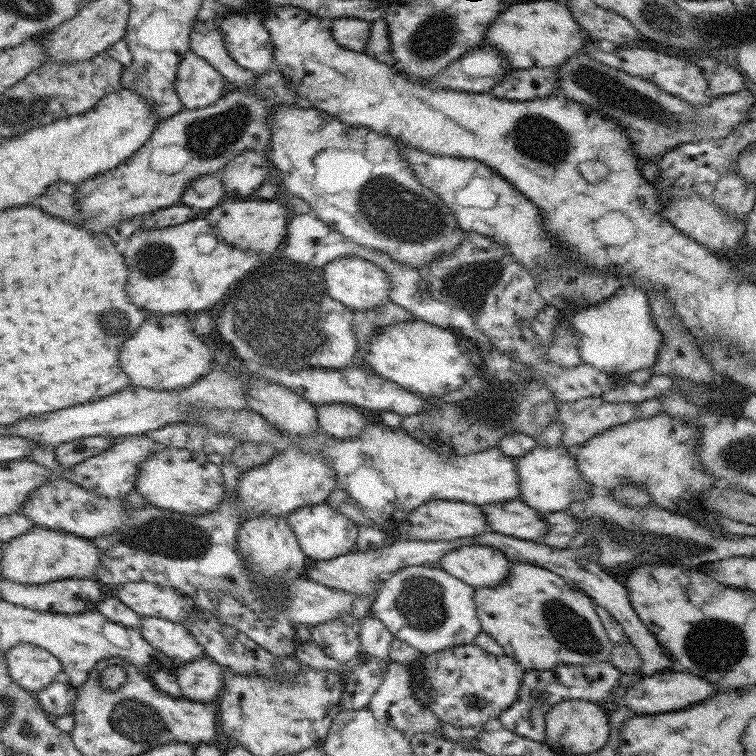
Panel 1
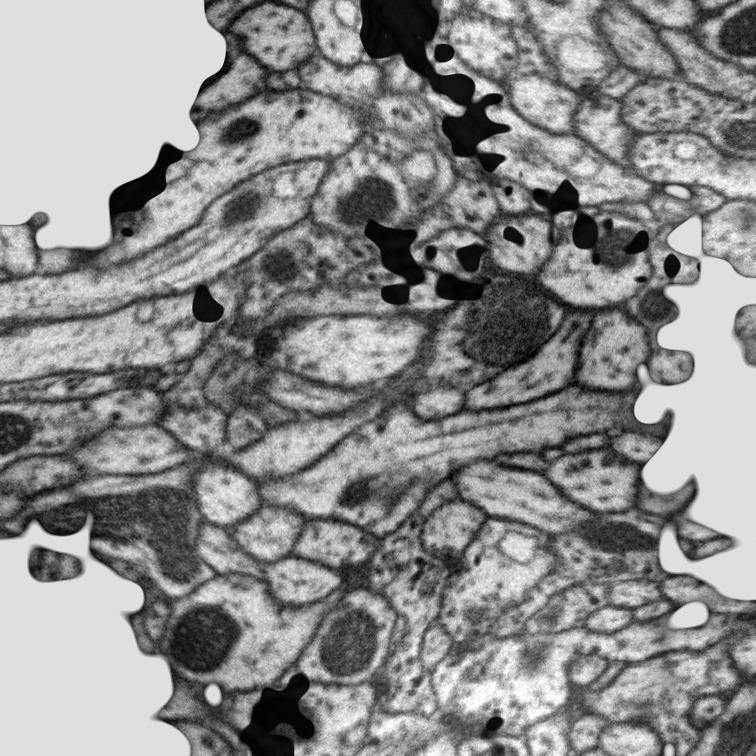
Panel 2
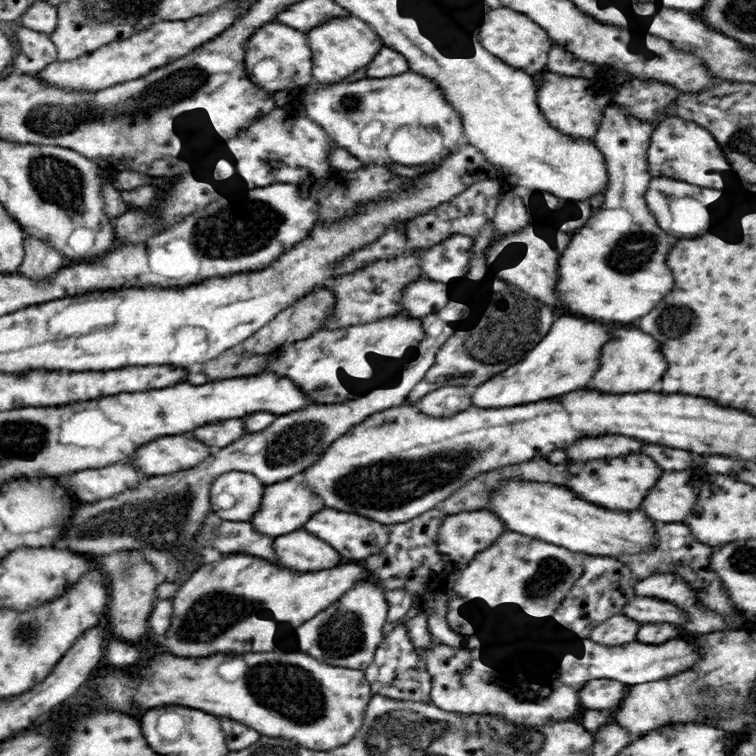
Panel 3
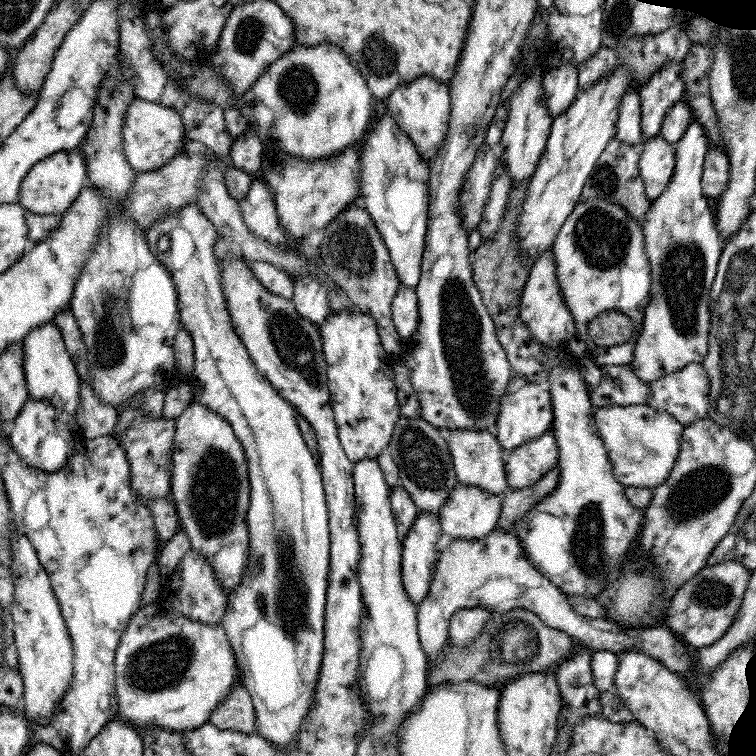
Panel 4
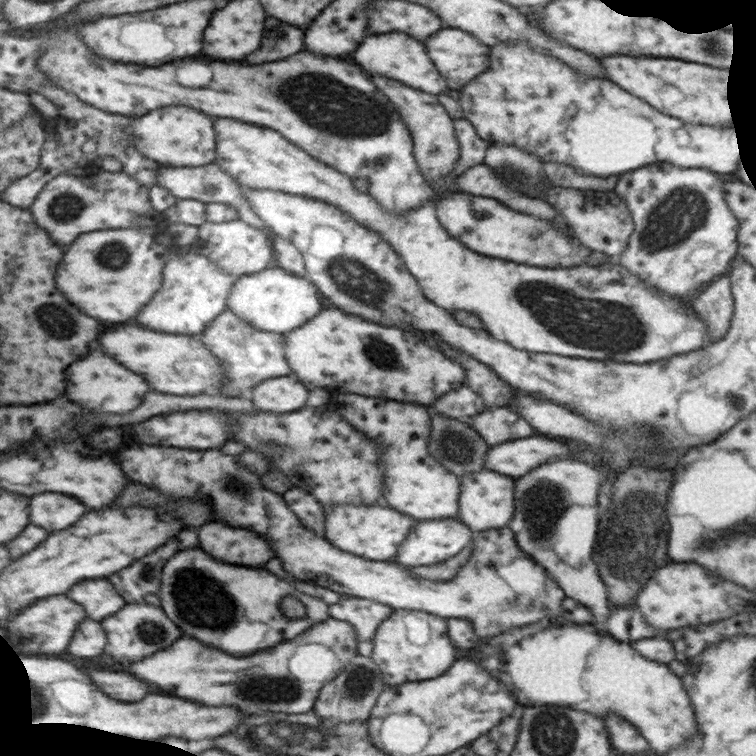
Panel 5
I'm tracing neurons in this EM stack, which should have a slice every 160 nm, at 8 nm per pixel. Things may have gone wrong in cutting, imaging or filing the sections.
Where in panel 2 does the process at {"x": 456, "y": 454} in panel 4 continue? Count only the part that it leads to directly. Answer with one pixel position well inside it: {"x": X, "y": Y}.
{"x": 269, "y": 535}

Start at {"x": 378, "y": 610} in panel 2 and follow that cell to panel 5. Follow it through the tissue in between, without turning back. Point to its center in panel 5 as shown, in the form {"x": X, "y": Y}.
{"x": 412, "y": 645}

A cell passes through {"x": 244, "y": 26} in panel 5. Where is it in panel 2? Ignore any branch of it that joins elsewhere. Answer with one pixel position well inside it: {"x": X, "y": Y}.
{"x": 483, "y": 45}

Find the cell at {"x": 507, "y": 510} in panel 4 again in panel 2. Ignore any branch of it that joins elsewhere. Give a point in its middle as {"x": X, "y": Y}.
{"x": 216, "y": 550}

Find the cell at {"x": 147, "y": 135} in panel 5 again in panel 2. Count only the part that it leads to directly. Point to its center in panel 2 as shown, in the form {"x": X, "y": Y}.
{"x": 539, "y": 101}

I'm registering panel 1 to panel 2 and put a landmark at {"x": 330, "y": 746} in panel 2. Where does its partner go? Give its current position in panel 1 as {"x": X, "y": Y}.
{"x": 447, "y": 708}

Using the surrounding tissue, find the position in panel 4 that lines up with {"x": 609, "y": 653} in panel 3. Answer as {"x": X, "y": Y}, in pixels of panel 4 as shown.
{"x": 676, "y": 177}

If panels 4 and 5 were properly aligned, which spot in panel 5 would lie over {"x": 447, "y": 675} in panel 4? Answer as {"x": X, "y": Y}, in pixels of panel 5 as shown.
{"x": 664, "y": 498}

